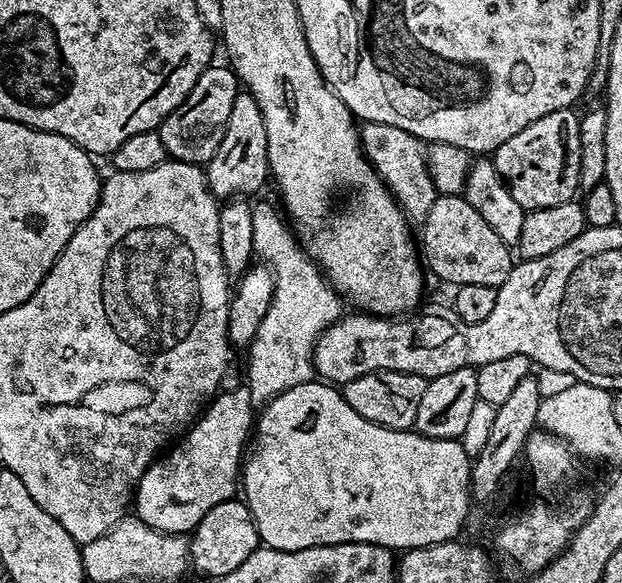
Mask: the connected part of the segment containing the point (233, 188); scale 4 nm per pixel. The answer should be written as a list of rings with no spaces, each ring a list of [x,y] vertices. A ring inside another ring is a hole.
[[[241,90],[234,98],[230,122],[226,122],[226,134],[222,134],[222,142],[218,150],[214,150],[214,158],[210,158],[204,168],[204,177],[208,180],[208,189],[220,202],[255,197],[255,192],[264,183],[269,183],[266,122],[262,122],[262,110],[251,92]]]

